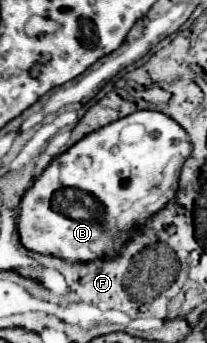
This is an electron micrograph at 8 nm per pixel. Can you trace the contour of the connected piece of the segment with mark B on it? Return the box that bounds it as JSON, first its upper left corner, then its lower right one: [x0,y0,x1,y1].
[19,109,191,263]

